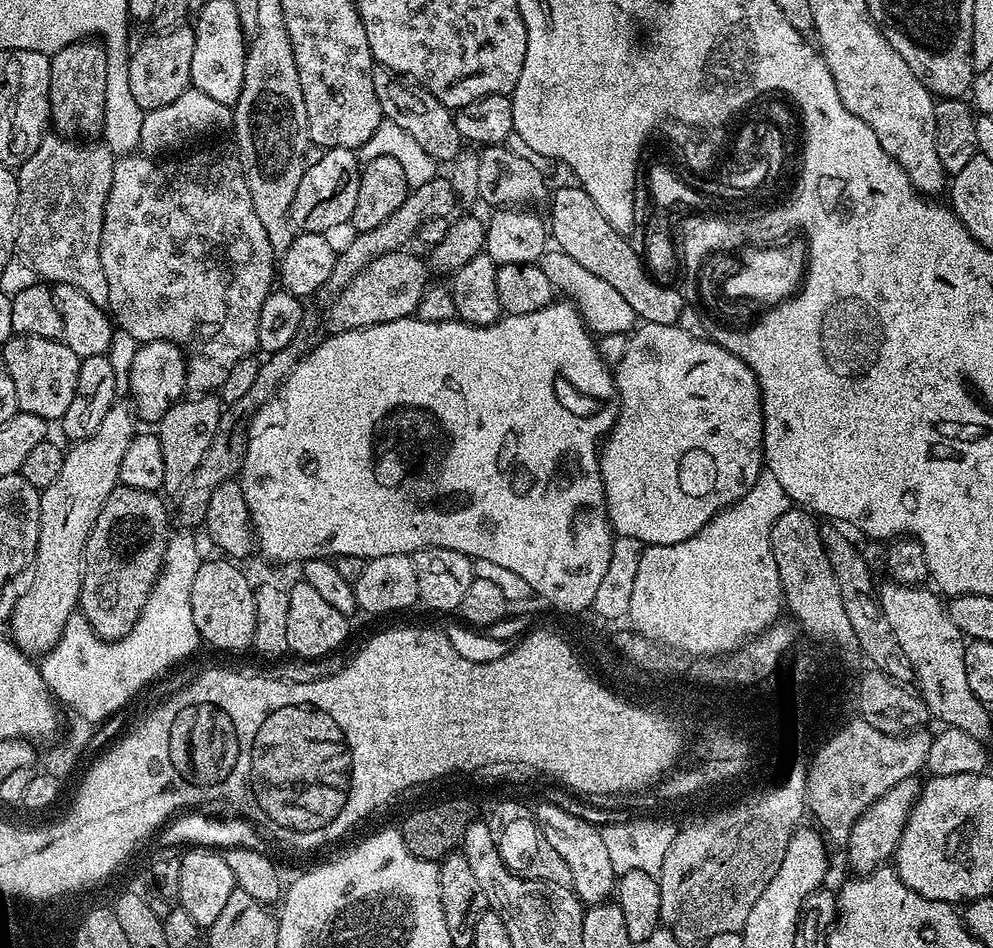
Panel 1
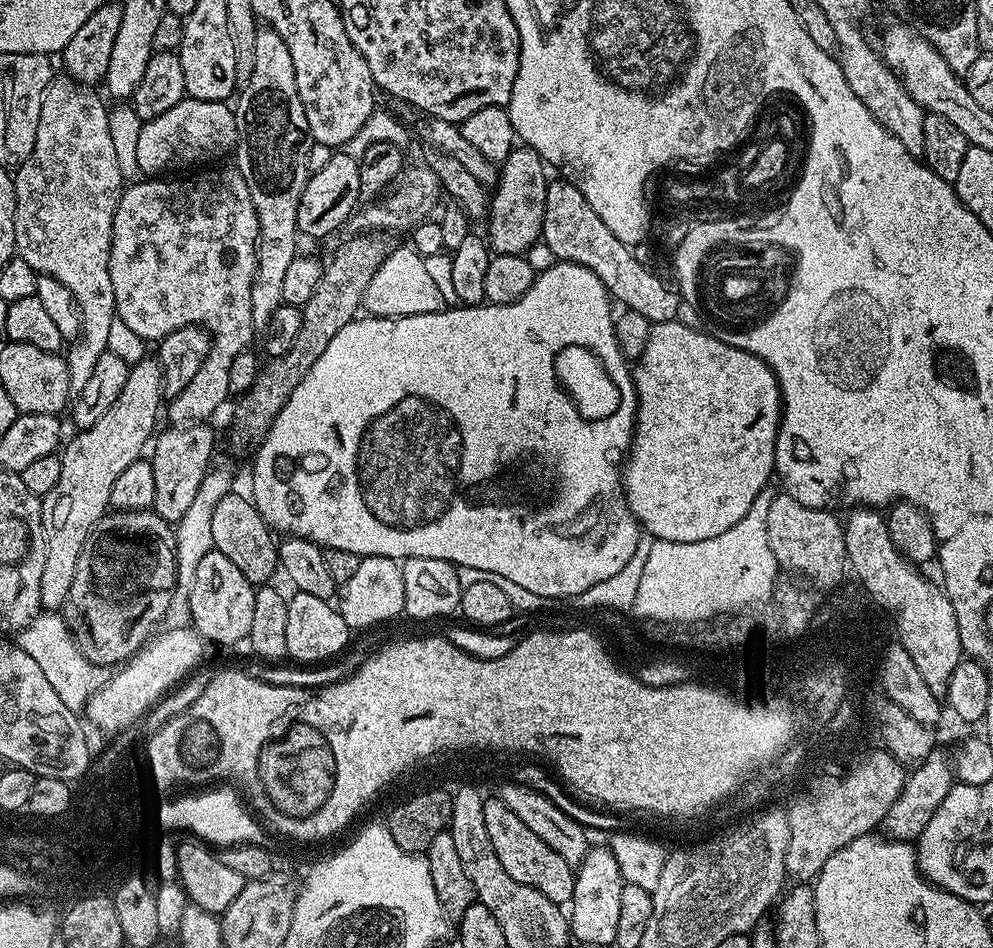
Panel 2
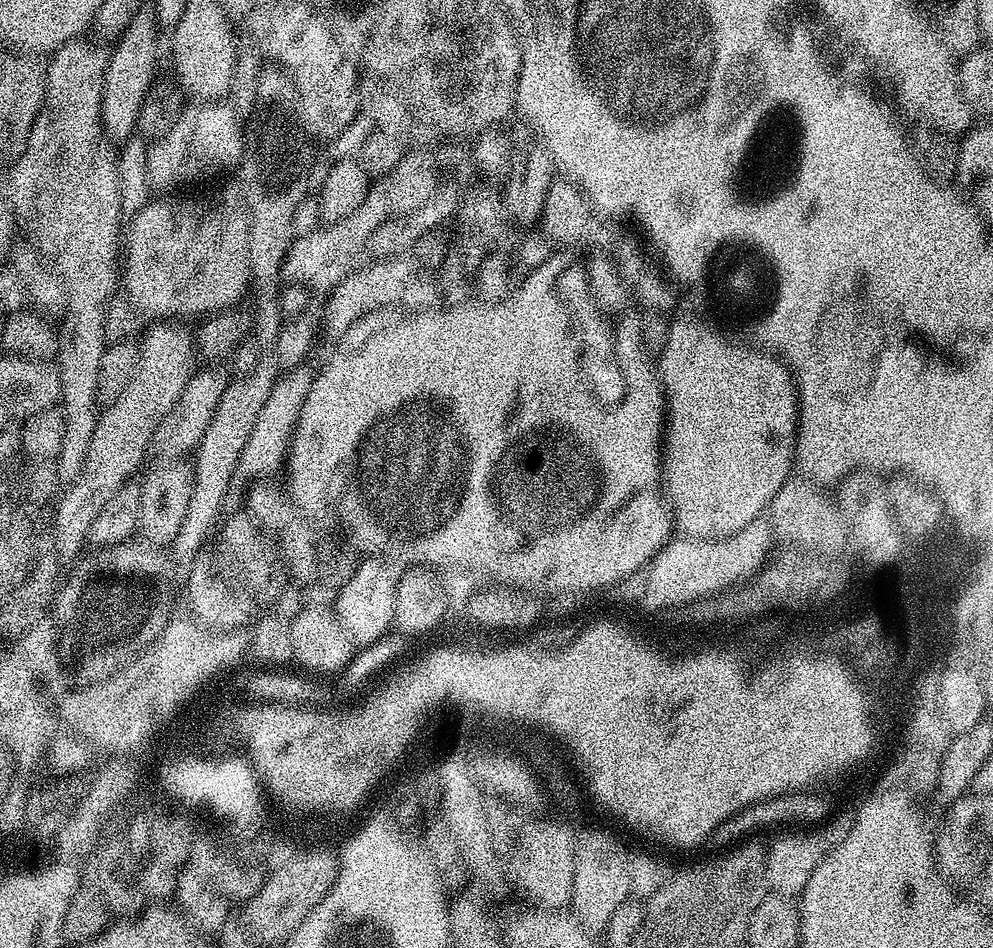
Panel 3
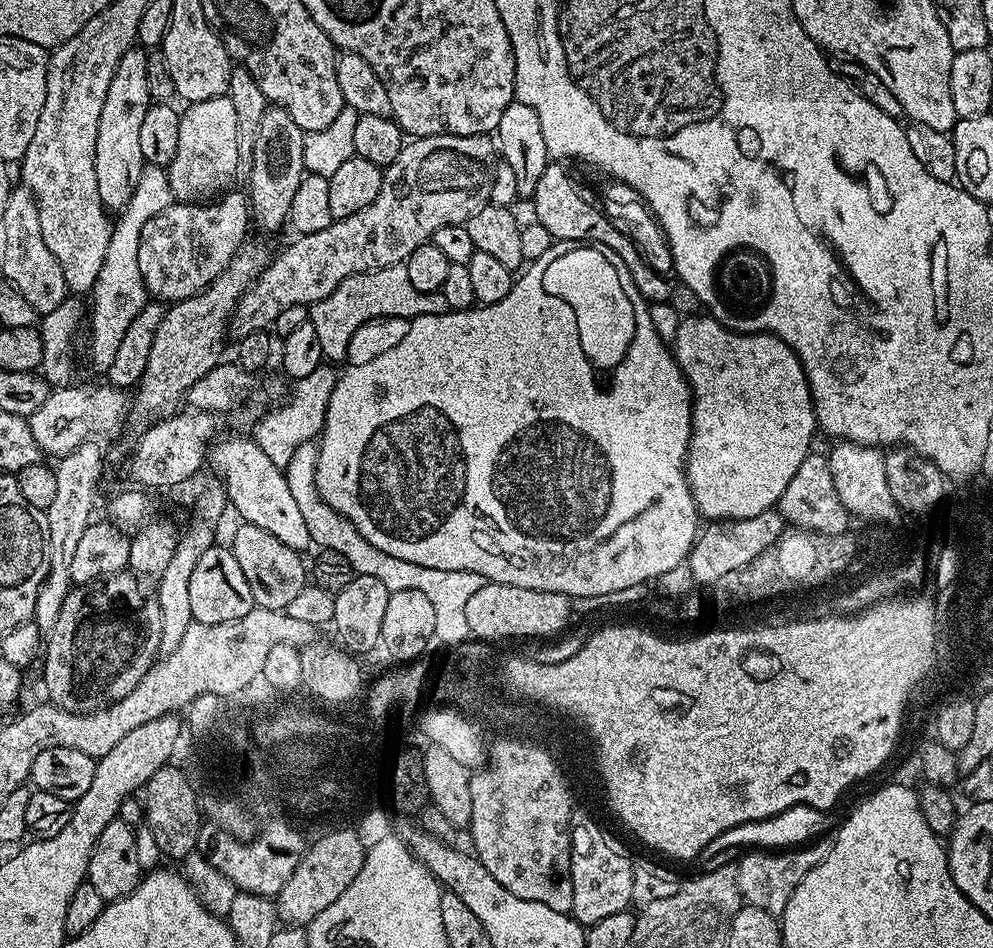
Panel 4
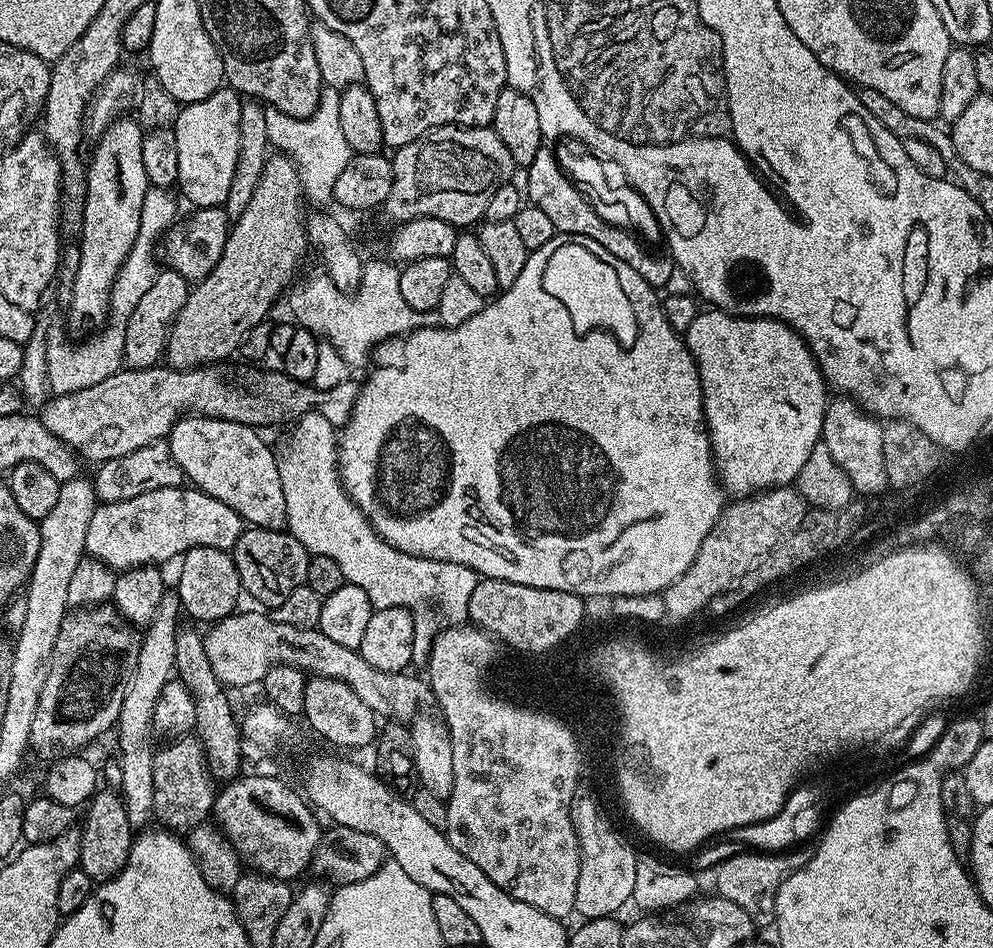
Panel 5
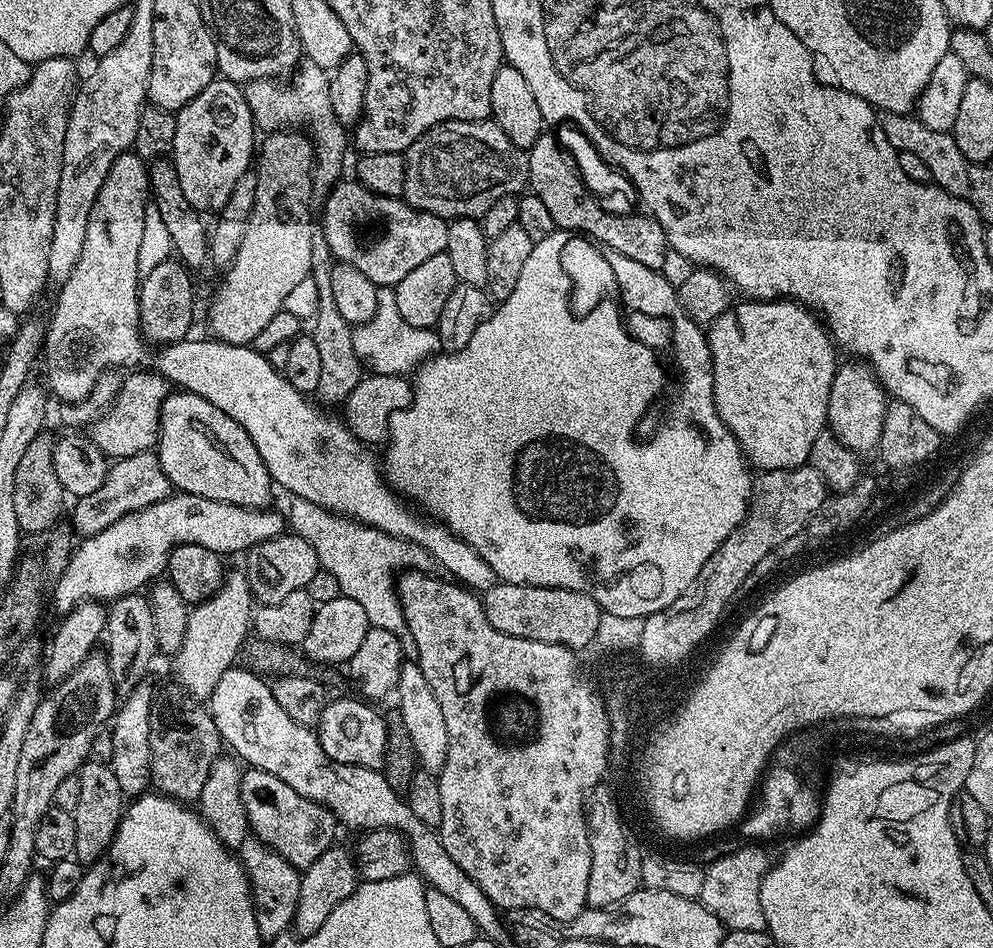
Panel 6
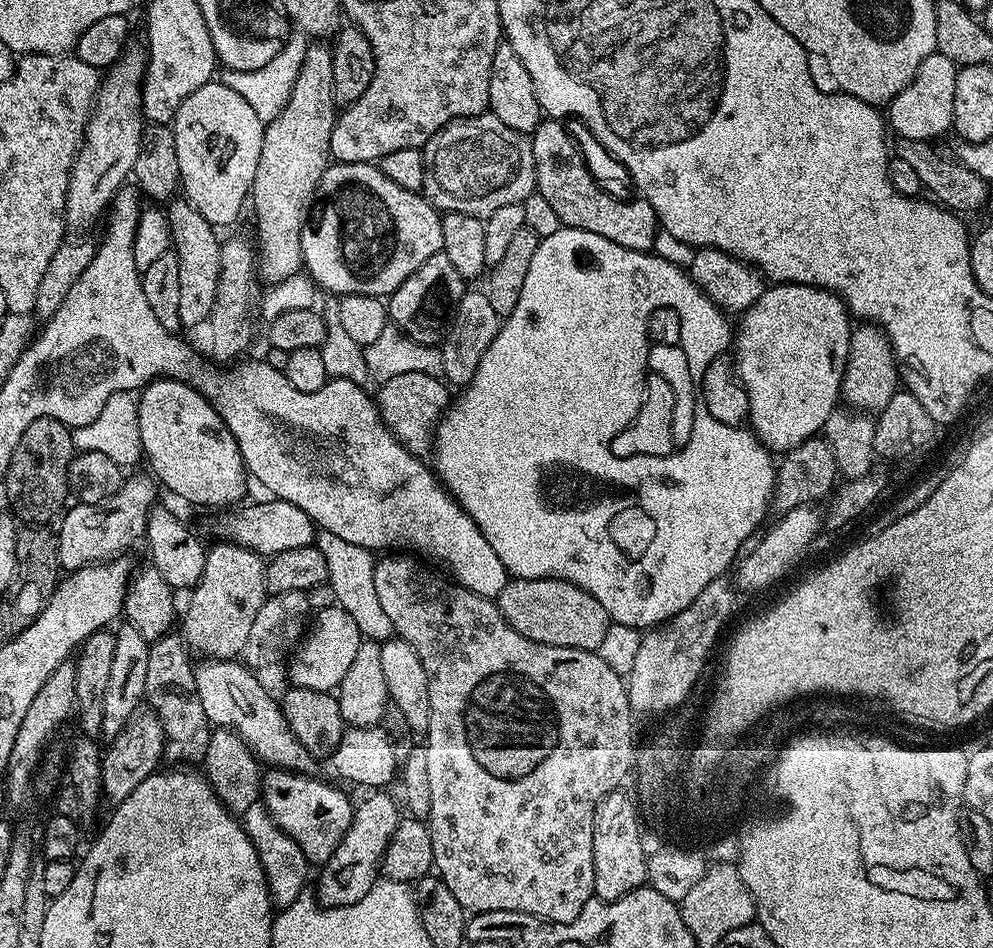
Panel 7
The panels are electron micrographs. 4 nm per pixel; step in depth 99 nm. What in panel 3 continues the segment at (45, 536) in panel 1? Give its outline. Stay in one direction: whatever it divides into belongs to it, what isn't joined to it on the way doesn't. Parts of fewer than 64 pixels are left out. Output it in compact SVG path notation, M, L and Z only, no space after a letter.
M180 322L151 325L152 329L138 340L140 353L134 379L115 402L97 415L94 438L90 438L90 450L86 450L86 462L76 479L63 489L62 495L55 501L56 517L53 515L50 520L56 555L61 561L75 561L85 551L94 518L98 518L102 506L110 502L111 496L118 494L123 484L135 477L132 475L139 470L148 452L148 443L153 443L162 418L170 414L182 390L186 390L186 382L190 382L197 371L196 342L193 333L187 332L182 325Z

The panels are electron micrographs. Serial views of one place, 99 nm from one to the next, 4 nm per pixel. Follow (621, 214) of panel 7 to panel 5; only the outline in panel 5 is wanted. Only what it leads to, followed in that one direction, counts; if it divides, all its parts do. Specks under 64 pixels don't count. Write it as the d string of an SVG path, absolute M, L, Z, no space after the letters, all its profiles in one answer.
M541 146L538 154L534 154L534 162L526 166L528 172L528 192L526 188L526 200L529 205L538 207L549 217L556 228L557 233L582 234L586 238L594 238L598 246L606 246L614 258L622 258L630 270L634 270L651 288L657 290L667 289L670 282L674 264L667 255L655 256L655 251L649 250L637 237L627 232L625 228L610 226L606 218L598 218L594 206L576 189L571 176L558 166L558 158L551 147Z

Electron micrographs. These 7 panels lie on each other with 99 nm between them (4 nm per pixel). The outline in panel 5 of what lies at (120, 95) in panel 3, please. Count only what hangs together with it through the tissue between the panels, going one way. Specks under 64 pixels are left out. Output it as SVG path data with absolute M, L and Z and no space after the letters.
M118 118L95 141L92 161L86 164L86 183L80 223L80 261L72 280L72 297L68 300L68 324L80 334L92 334L104 327L108 299L114 278L138 238L142 218L142 198L150 187L142 167L142 138L145 129L134 118Z

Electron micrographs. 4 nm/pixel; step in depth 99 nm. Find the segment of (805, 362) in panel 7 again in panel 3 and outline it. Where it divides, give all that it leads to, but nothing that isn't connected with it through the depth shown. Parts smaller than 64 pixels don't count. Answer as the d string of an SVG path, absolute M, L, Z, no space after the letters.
M696 318L680 319L684 320L667 325L658 352L658 379L666 405L662 495L677 533L693 540L724 540L742 530L742 526L761 519L774 494L793 475L800 401L792 372L780 357L737 342L721 334L711 323L692 320Z

